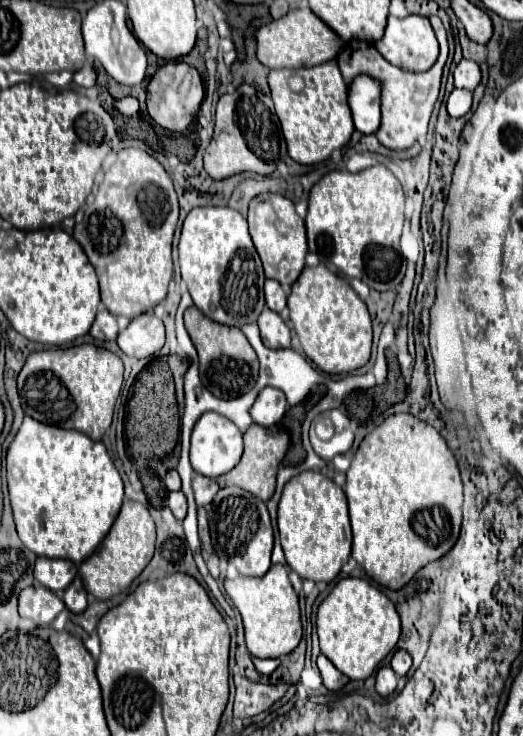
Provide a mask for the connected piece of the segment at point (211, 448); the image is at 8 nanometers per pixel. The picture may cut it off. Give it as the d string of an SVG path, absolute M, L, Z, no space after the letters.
M204 413L194 429L192 429L192 441L190 441L190 463L192 469L196 473L202 473L206 477L218 477L228 473L230 469L234 469L238 465L242 457L242 433L238 431L238 427L222 417L220 413Z

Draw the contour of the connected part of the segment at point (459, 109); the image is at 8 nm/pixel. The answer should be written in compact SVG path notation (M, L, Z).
M454 89L448 97L448 113L452 117L462 117L470 111L472 107L472 91L462 91L462 89Z

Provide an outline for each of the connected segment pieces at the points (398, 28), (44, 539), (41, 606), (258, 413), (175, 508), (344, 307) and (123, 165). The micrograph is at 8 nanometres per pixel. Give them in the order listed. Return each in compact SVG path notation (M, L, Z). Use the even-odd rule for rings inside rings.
M408 15L404 19L388 17L386 35L380 41L376 41L374 45L386 57L386 61L390 61L392 65L398 65L400 69L406 69L406 71L426 71L438 59L436 35L430 27L430 21L420 15Z
M28 415L24 417L16 437L8 447L6 481L16 531L22 543L40 557L70 559L76 565L80 565L110 531L124 499L124 485L120 473L102 443L96 443L88 435L74 429L44 425Z
M30 585L20 591L20 597L18 597L20 617L48 625L64 609L66 609L64 601L58 599L56 593L52 593L42 585Z
M264 387L258 393L258 397L250 409L250 415L252 415L254 423L258 423L262 427L270 427L284 417L284 411L286 411L286 397L282 395L282 391L274 389L274 387Z
M182 491L170 493L170 495L168 495L168 507L172 509L174 517L176 517L178 521L182 521L182 519L186 517L186 497L184 497L184 493L182 493Z
M322 263L316 267L304 267L300 277L292 285L288 297L290 321L294 323L294 331L300 339L306 357L312 359L322 371L334 375L350 373L366 365L372 347L372 325L368 309L352 289L352 283L358 283L360 279L348 277L340 271L339 275L349 285Z
M126 147L118 151L116 163L104 173L104 181L98 185L98 193L92 205L82 213L82 219L74 225L74 239L82 245L86 257L96 269L100 281L100 299L112 315L124 315L134 319L148 309L154 309L168 291L172 279L172 235L178 221L178 199L172 187L172 179L164 167L146 151Z

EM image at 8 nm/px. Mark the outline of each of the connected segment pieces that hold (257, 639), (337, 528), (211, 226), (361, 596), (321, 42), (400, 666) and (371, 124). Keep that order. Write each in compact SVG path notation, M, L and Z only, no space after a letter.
M272 565L264 577L236 577L224 579L224 589L242 615L246 645L254 657L272 659L292 653L302 639L302 625L298 615L298 595L294 593L284 565Z
M304 471L286 483L278 503L278 531L286 563L314 583L330 583L350 557L352 531L348 503L342 487L318 471Z
M196 207L186 215L178 243L182 281L194 305L212 321L224 325L246 325L264 309L264 271L256 247L248 235L246 219L230 207Z
M340 579L318 607L318 639L322 653L348 679L368 679L400 637L400 617L394 603L364 579Z
M308 7L292 9L284 17L262 25L256 31L256 57L268 69L300 69L300 67L314 67L336 59L338 51L342 49L342 39L334 35L334 31L316 17Z
M398 649L394 655L392 655L392 669L396 671L396 675L406 675L412 667L412 659L410 659L410 653L408 651L402 651Z
M358 75L348 85L348 105L356 131L368 135L380 127L380 97L382 85L370 75Z

